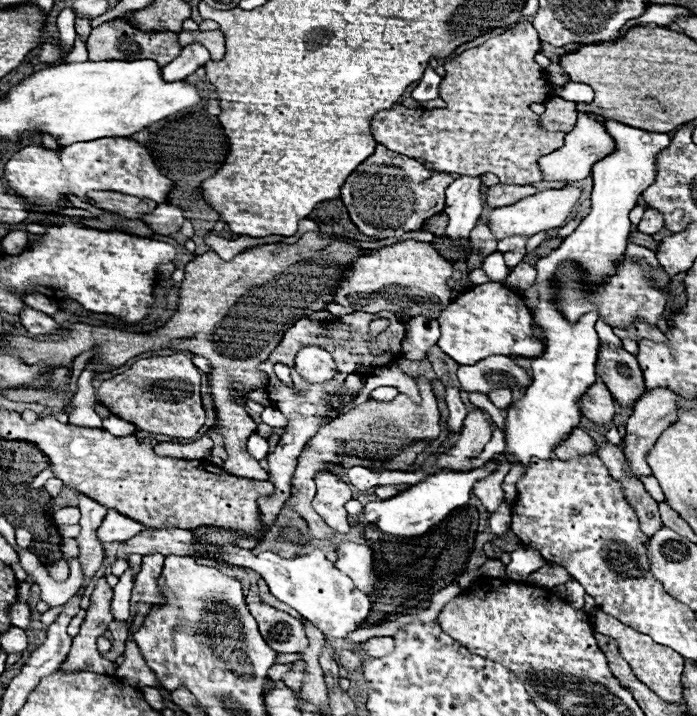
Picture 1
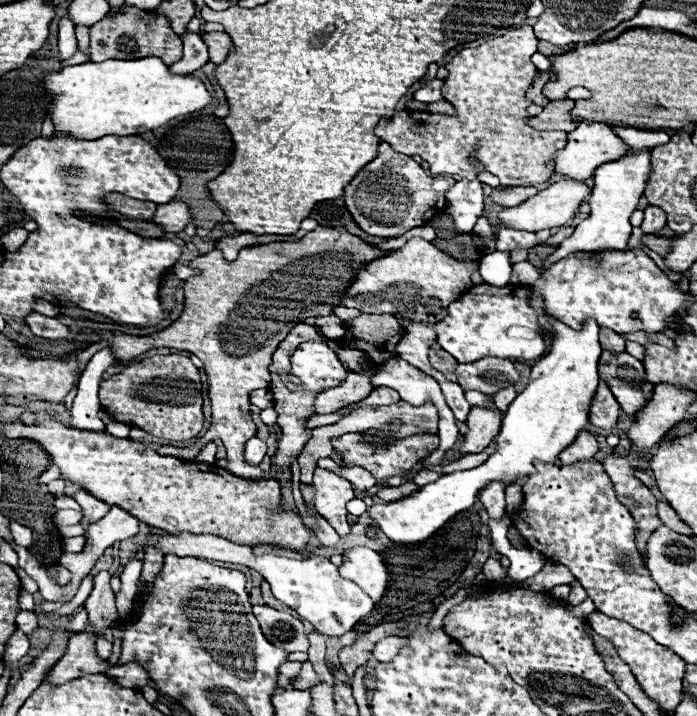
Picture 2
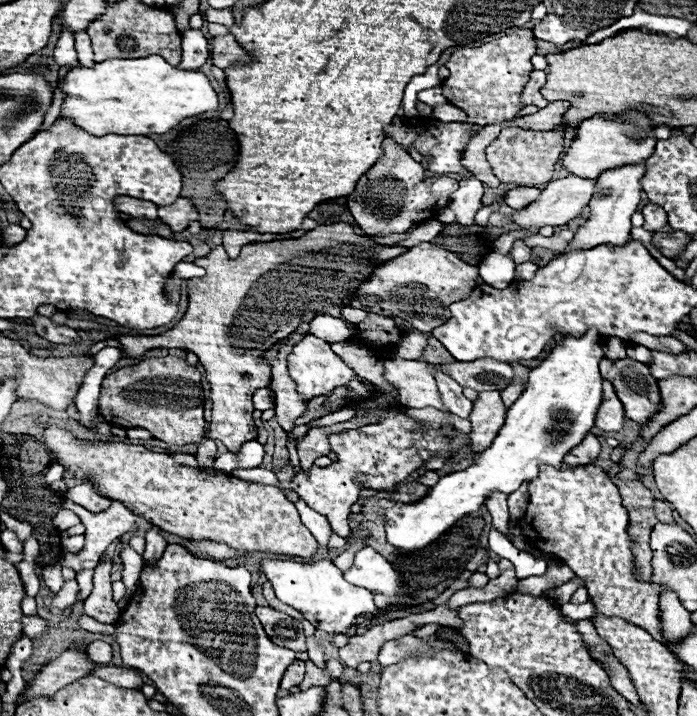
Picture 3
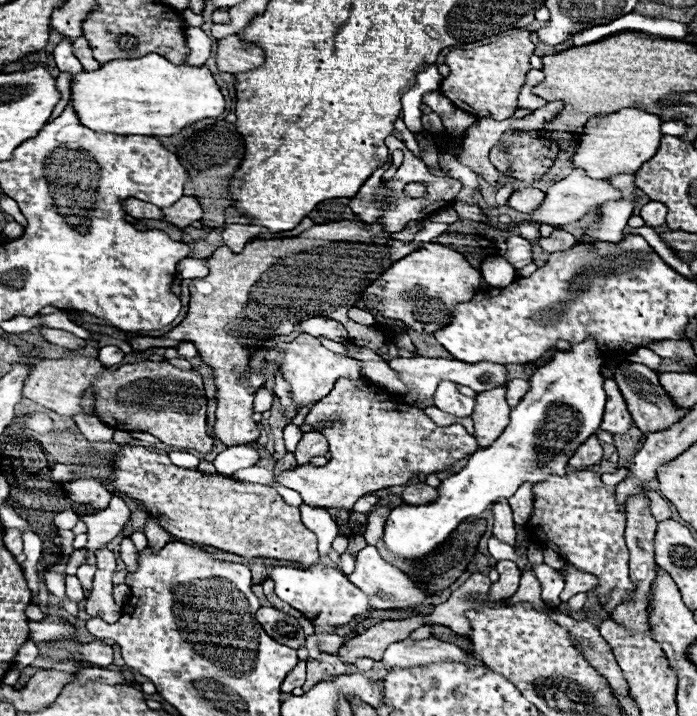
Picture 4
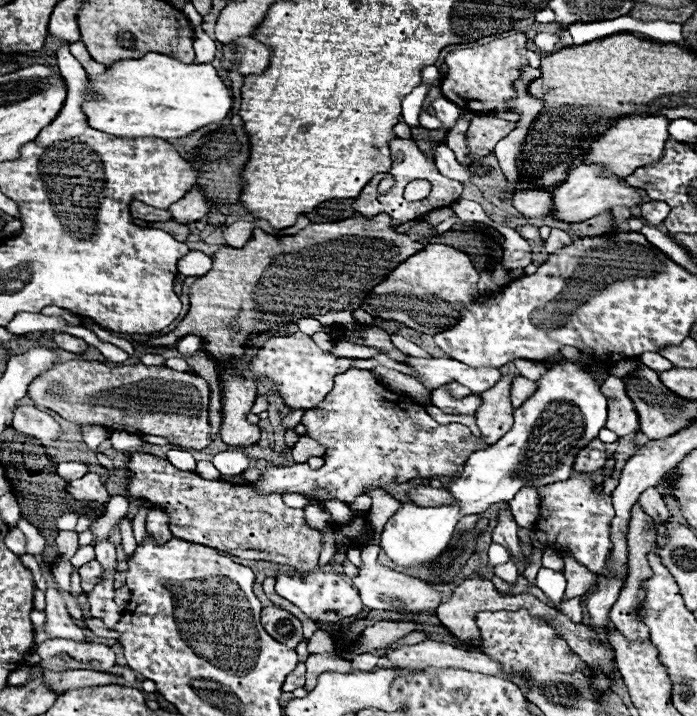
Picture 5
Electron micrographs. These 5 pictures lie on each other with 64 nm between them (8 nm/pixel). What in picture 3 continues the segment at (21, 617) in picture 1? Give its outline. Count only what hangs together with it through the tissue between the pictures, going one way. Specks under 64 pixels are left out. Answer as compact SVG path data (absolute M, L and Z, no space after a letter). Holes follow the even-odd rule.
M22 616L22 632L28 636L28 638L34 638L34 636L40 636L44 630L48 630L50 626L46 624L46 620L42 620L40 616Z

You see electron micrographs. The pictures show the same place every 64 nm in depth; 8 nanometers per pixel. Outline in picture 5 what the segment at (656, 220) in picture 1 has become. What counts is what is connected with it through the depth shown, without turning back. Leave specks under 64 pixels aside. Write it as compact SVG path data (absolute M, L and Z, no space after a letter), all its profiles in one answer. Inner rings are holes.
M656 200L646 202L646 204L642 206L642 218L644 218L648 224L652 224L652 226L662 224L664 218L668 216L668 212L670 212L668 204L664 204L664 202L656 202Z

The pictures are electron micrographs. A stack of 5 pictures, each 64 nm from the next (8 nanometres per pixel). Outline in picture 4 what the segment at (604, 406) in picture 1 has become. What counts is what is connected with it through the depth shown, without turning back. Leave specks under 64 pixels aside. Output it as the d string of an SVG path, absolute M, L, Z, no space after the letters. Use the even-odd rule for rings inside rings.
M610 378L604 380L604 390L606 390L606 408L604 408L604 420L600 424L600 430L612 434L624 434L632 424L624 398L620 396L618 386Z

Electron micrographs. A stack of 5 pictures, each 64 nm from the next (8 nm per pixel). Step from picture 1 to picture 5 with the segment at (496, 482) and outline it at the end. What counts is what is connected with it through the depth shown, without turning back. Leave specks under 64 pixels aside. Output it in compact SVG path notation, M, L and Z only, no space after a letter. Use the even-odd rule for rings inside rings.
M502 508L498 512L498 524L496 524L494 532L492 532L492 540L496 544L506 546L510 550L510 554L514 556L514 560L524 560L524 554L520 550L520 542L518 542L518 536L516 536L516 528L518 526L516 526L510 510Z

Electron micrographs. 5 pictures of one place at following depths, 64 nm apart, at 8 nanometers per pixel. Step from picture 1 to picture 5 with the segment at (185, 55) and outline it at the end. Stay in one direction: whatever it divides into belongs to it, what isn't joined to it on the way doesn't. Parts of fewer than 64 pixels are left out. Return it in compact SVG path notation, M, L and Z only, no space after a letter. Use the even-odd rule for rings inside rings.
M194 28L194 52L196 52L196 64L204 64L204 62L212 62L214 54L216 54L216 44L214 40L200 28Z

